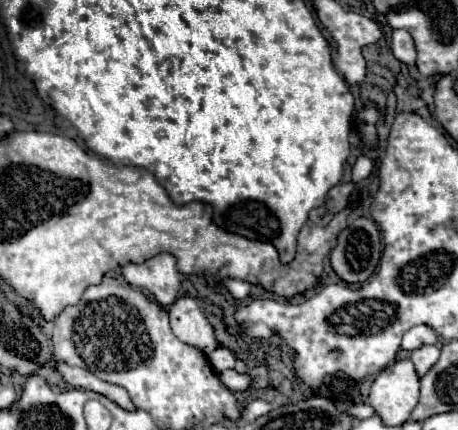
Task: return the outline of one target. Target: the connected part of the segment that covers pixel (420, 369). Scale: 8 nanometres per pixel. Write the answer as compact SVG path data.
M421 346L421 348L413 350L413 352L409 354L409 358L413 360L413 364L415 364L415 368L417 368L417 374L419 374L419 376L425 376L427 370L437 362L437 358L439 358L439 348L437 348L437 346Z

